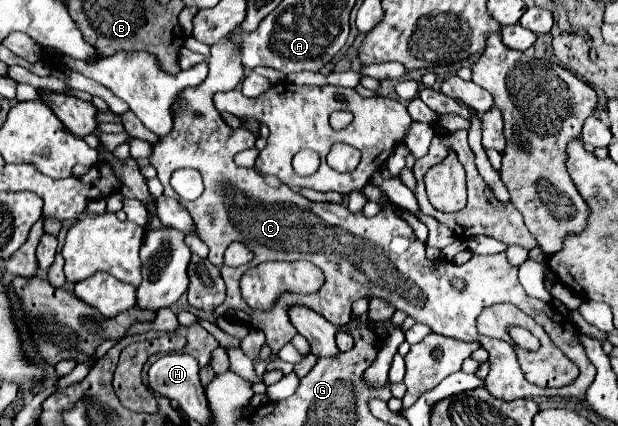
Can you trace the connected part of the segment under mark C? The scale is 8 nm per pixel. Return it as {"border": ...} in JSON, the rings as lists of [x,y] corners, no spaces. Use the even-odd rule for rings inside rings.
{"border":[[[226,36],[222,42],[214,44],[214,60],[208,60],[210,74],[198,88],[186,88],[182,96],[178,96],[176,104],[182,100],[182,108],[176,110],[174,128],[168,136],[164,136],[150,156],[150,164],[158,170],[158,178],[164,186],[164,194],[170,198],[178,198],[178,194],[170,186],[170,176],[178,168],[196,168],[204,178],[204,194],[194,202],[184,202],[196,228],[202,234],[202,242],[210,248],[208,260],[220,270],[222,280],[226,282],[226,300],[214,312],[216,316],[238,316],[240,322],[254,326],[266,334],[266,342],[272,348],[272,354],[292,340],[296,328],[290,324],[288,308],[292,304],[302,304],[314,308],[318,314],[326,316],[334,326],[346,324],[350,316],[350,306],[354,300],[362,296],[380,296],[394,304],[398,310],[404,310],[408,316],[416,318],[422,324],[428,324],[434,332],[460,338],[464,342],[478,342],[482,348],[490,352],[490,374],[486,378],[486,388],[490,394],[506,400],[514,398],[534,398],[534,396],[578,396],[584,400],[586,388],[594,382],[596,368],[588,360],[584,348],[574,336],[574,324],[566,316],[558,316],[552,304],[544,304],[542,300],[526,296],[520,280],[518,268],[512,266],[504,252],[492,256],[474,254],[468,262],[456,265],[442,259],[428,260],[424,254],[424,242],[414,236],[414,230],[406,220],[402,220],[392,208],[384,208],[380,214],[368,218],[360,212],[350,212],[344,204],[316,204],[308,198],[296,194],[288,186],[272,188],[264,182],[256,168],[240,168],[234,164],[234,156],[238,150],[252,148],[256,138],[244,130],[232,130],[220,116],[220,112],[212,106],[214,92],[234,90],[244,78],[242,52],[240,48]],[[210,208],[214,208],[214,224],[208,222]],[[230,242],[246,244],[256,258],[252,260],[256,266],[262,262],[274,260],[308,260],[318,266],[324,274],[324,284],[312,294],[282,294],[274,302],[270,310],[254,310],[240,296],[240,278],[250,268],[244,264],[240,268],[224,266],[224,250]],[[462,278],[464,290],[454,290],[452,280]],[[510,302],[522,308],[534,322],[538,322],[544,332],[550,336],[554,346],[558,346],[578,368],[580,376],[574,384],[562,388],[540,388],[524,380],[518,358],[514,354],[514,346],[504,340],[490,340],[480,336],[476,330],[476,316],[492,304]]]}

